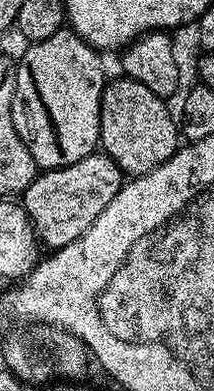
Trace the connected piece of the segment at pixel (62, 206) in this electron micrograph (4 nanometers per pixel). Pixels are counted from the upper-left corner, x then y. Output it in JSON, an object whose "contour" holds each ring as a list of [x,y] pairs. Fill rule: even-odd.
{"contour":[[[95,151],[68,167],[39,172],[36,180],[20,194],[20,204],[26,209],[35,237],[53,251],[80,239],[92,227],[96,215],[116,199],[123,184],[122,168],[105,153]]]}

